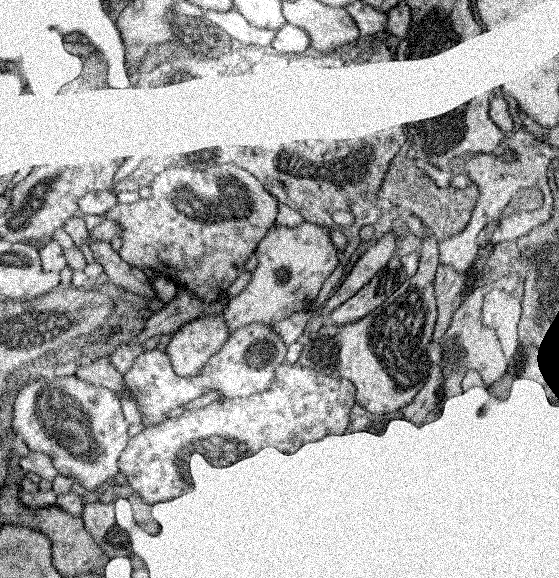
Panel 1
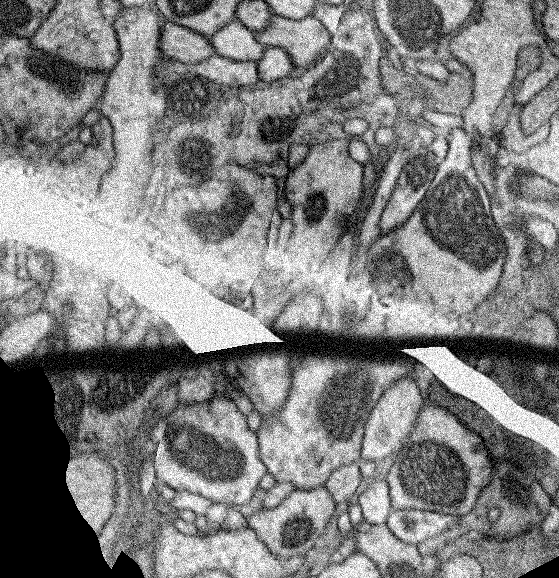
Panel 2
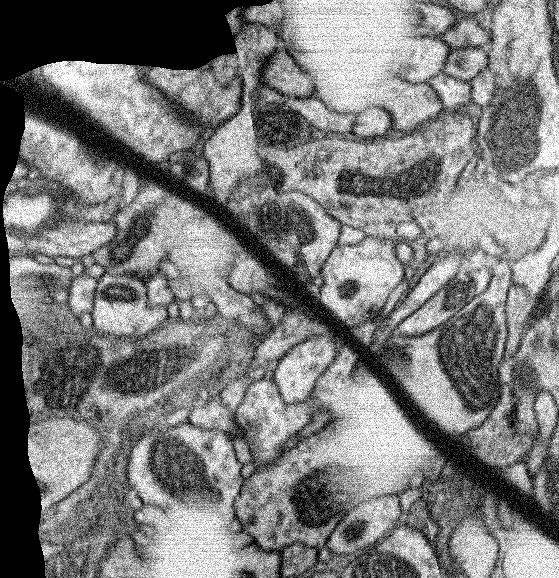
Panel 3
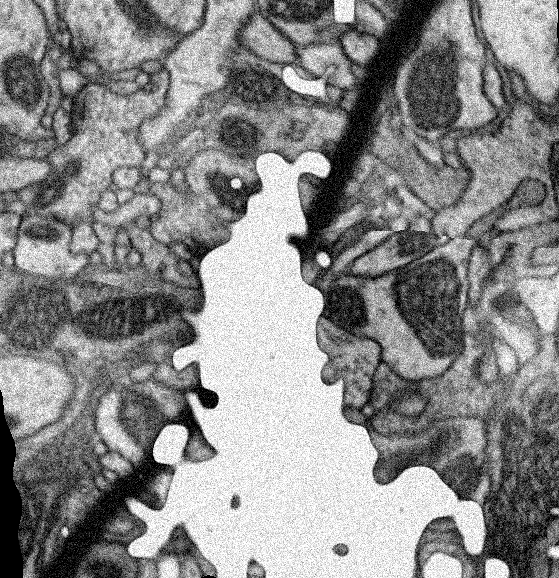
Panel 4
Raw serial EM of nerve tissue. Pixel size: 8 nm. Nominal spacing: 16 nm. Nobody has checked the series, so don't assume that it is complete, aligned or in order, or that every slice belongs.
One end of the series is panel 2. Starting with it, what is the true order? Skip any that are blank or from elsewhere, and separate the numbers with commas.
2, 4, 3, 1

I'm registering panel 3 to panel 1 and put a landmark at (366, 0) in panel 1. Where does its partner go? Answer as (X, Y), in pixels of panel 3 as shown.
(447, 71)

